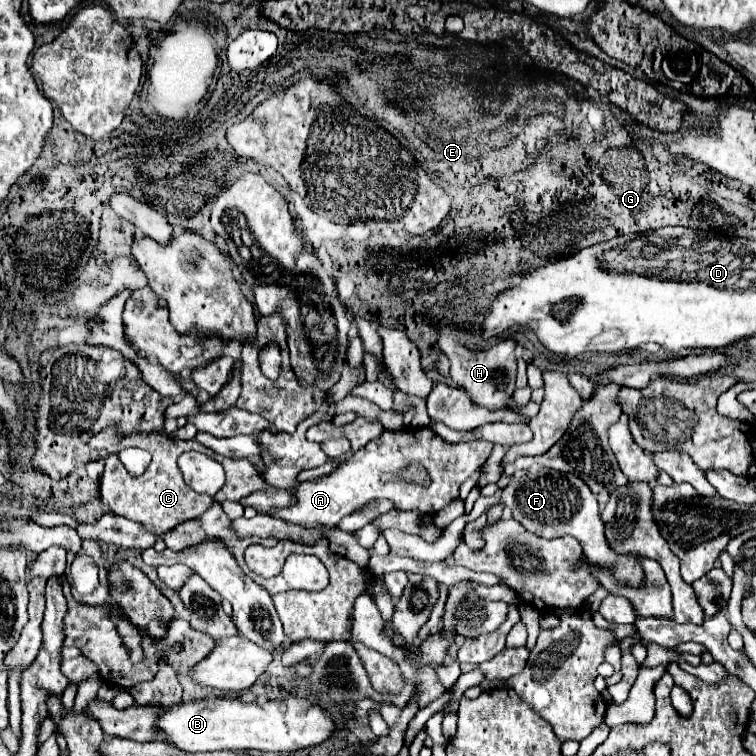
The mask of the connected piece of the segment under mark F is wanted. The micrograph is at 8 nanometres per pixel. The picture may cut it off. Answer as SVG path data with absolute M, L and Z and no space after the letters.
M541 468L535 476L525 476L521 480L511 480L501 490L501 502L511 510L511 516L521 522L521 526L541 538L557 538L557 536L573 536L583 546L585 556L605 568L613 568L617 580L627 584L641 584L641 566L639 558L631 554L615 554L609 546L605 546L603 524L599 518L599 506L595 494L589 486L573 474L561 474L549 468Z

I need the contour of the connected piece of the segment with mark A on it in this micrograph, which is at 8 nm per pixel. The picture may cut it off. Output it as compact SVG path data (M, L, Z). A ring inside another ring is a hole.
M413 428L413 430L385 430L379 438L371 440L367 446L357 450L345 464L341 464L329 476L317 480L299 482L295 490L295 504L287 508L271 508L269 516L279 518L289 524L299 524L305 528L325 526L333 528L341 518L361 510L375 500L391 500L395 510L421 510L425 514L437 514L453 498L459 496L459 486L467 480L479 466L489 458L493 446L483 440L449 444L441 440L431 428ZM409 462L419 462L427 468L431 484L427 488L407 484L401 478L391 482L381 482L381 474L401 472Z

